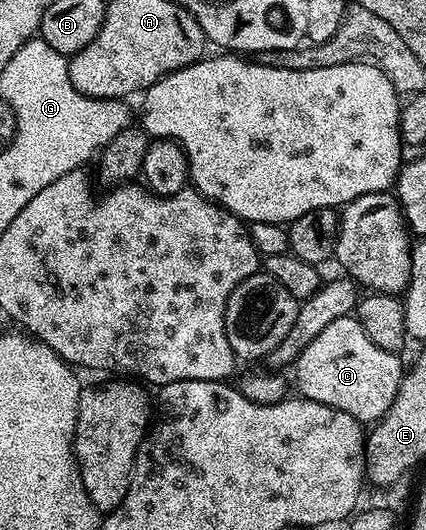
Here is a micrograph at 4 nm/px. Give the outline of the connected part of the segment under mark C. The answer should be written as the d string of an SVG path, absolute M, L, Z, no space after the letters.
M346 315L337 321L333 321L333 325L328 325L319 336L313 341L309 341L309 345L305 345L305 349L299 354L299 358L293 364L293 372L295 371L295 379L293 375L293 383L299 386L298 394L304 399L312 399L321 405L329 405L333 409L341 409L341 413L349 413L349 417L353 417L358 423L364 425L374 425L379 422L379 419L389 409L389 405L393 405L393 401L397 397L397 389L401 385L405 374L405 363L399 360L400 356L394 351L386 351L381 349L381 345L373 345L373 341L369 341L369 337L365 337L365 329L361 329L359 320Z

